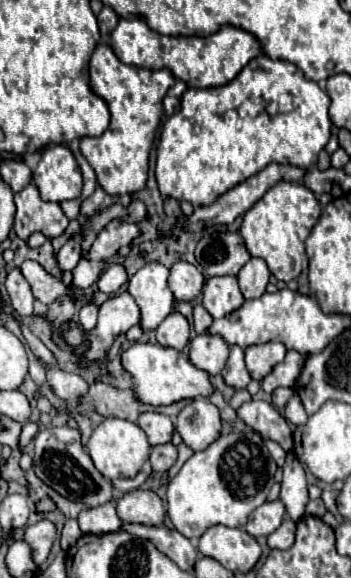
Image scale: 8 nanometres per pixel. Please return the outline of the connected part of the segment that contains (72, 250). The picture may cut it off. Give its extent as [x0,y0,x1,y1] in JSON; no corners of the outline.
[56,238,82,272]

